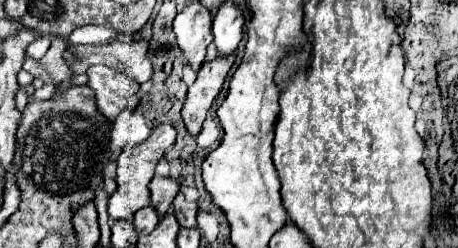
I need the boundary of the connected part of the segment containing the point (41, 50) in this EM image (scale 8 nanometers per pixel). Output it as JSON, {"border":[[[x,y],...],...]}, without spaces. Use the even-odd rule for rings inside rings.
{"border":[[[43,36],[43,40],[35,40],[35,44],[29,44],[29,46],[27,46],[27,56],[35,58],[35,60],[41,60],[41,58],[47,54],[49,44],[51,44],[49,36]]]}

